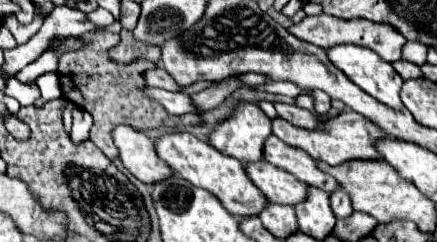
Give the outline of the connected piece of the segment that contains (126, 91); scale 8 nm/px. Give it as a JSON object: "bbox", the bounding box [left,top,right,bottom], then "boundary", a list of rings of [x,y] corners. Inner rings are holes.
{"bbox":[57,32,201,160],"boundary":[[[95,32],[95,34],[83,36],[83,38],[85,38],[87,46],[77,52],[63,54],[59,58],[57,74],[59,74],[63,96],[93,116],[93,128],[89,132],[89,138],[111,160],[117,158],[117,150],[111,140],[111,130],[117,124],[131,124],[135,128],[139,126],[139,130],[149,130],[149,128],[159,128],[159,126],[173,128],[173,126],[181,126],[181,124],[187,126],[187,124],[201,122],[199,116],[171,116],[167,110],[163,110],[163,106],[159,106],[157,102],[151,102],[139,90],[139,86],[145,86],[143,70],[155,68],[157,64],[147,62],[147,60],[137,60],[133,64],[117,64],[105,54],[111,46],[115,46],[119,42],[119,34]]]}

